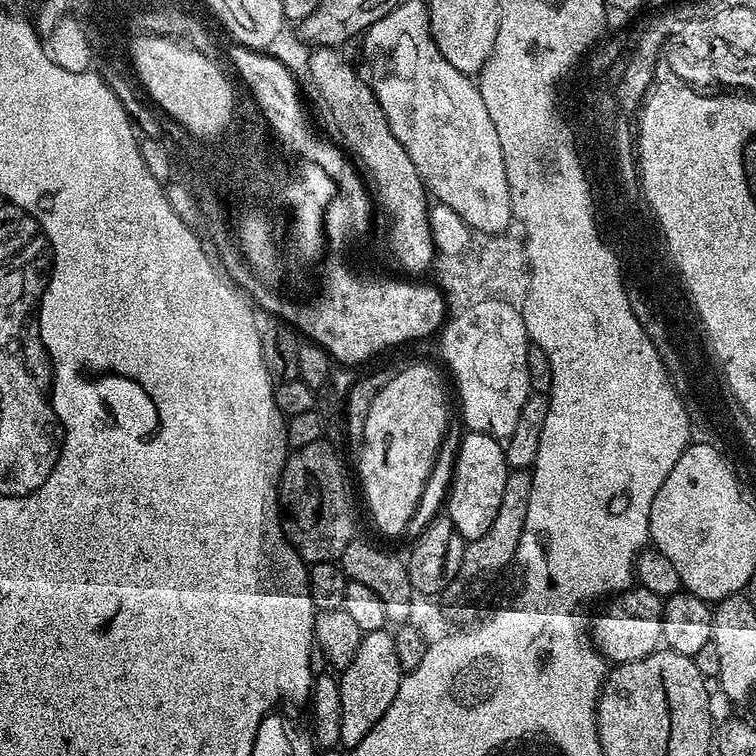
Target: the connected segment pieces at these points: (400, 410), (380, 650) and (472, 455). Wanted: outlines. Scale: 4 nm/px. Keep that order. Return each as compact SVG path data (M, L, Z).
M412 364L404 368L393 380L385 379L379 391L372 397L372 404L365 415L364 430L358 436L360 441L360 461L356 468L360 471L360 488L368 503L372 520L388 536L396 536L407 529L410 518L422 498L422 490L432 473L436 461L436 451L444 433L449 431L448 404L444 401L444 388L440 376L428 364Z
M384 628L361 635L360 645L348 668L339 673L340 693L342 694L342 724L340 744L352 749L355 744L380 721L382 714L394 702L402 679L402 669L398 654L394 654L392 632Z
M471 430L460 436L460 444L456 447L456 464L452 467L452 482L448 485L446 514L465 542L482 538L482 534L490 530L490 522L494 522L494 514L498 514L498 506L502 502L502 490L506 487L509 471L504 457L504 444L497 437Z

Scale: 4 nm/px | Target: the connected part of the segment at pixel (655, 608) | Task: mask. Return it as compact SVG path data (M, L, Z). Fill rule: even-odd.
M632 586L613 595L608 602L604 613L590 620L590 639L601 656L611 661L613 665L625 664L646 658L646 654L661 647L661 597L656 596L649 588Z

